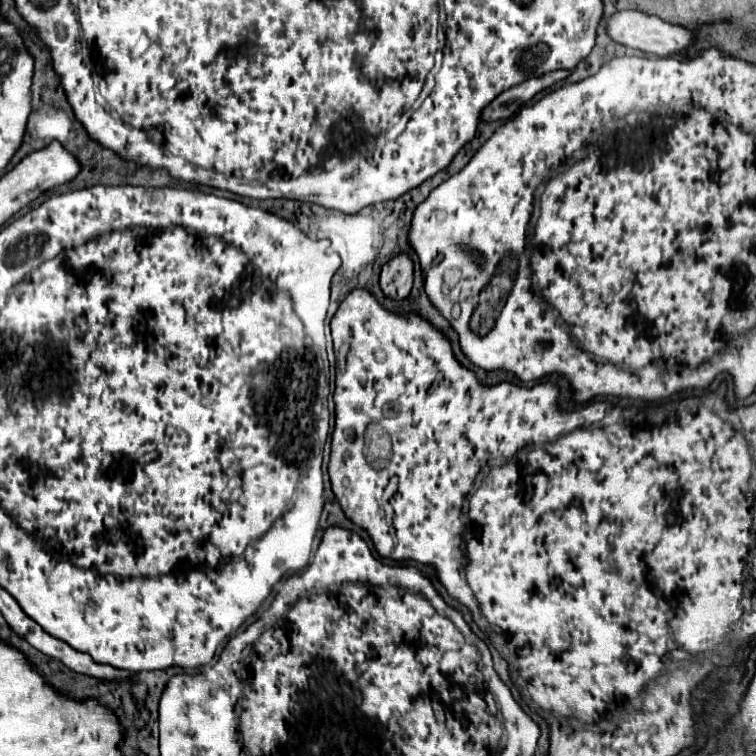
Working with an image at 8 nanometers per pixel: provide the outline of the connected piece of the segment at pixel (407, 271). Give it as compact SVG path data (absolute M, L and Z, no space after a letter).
M410 255L392 257L380 273L380 287L392 299L404 299L414 283L414 263Z

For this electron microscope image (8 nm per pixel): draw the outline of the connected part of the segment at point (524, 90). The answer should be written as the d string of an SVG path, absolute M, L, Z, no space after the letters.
M552 71L552 73L544 73L540 77L528 79L522 85L516 85L508 91L504 91L492 105L488 105L488 109L484 109L482 119L484 121L498 121L498 119L510 119L512 115L516 115L516 111L526 105L528 101L532 101L538 93L542 93L544 89L552 87L554 83L566 79L572 71Z

